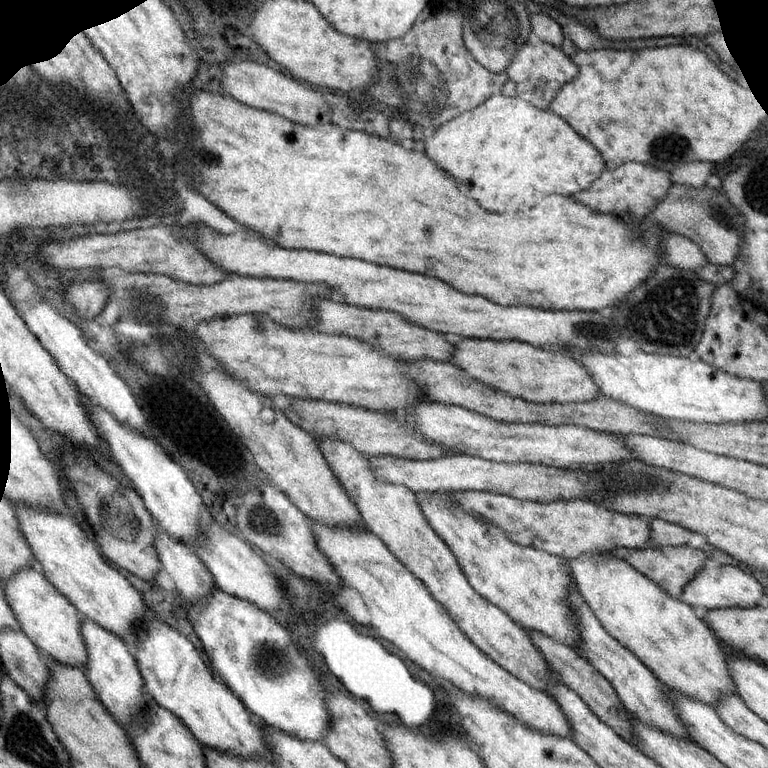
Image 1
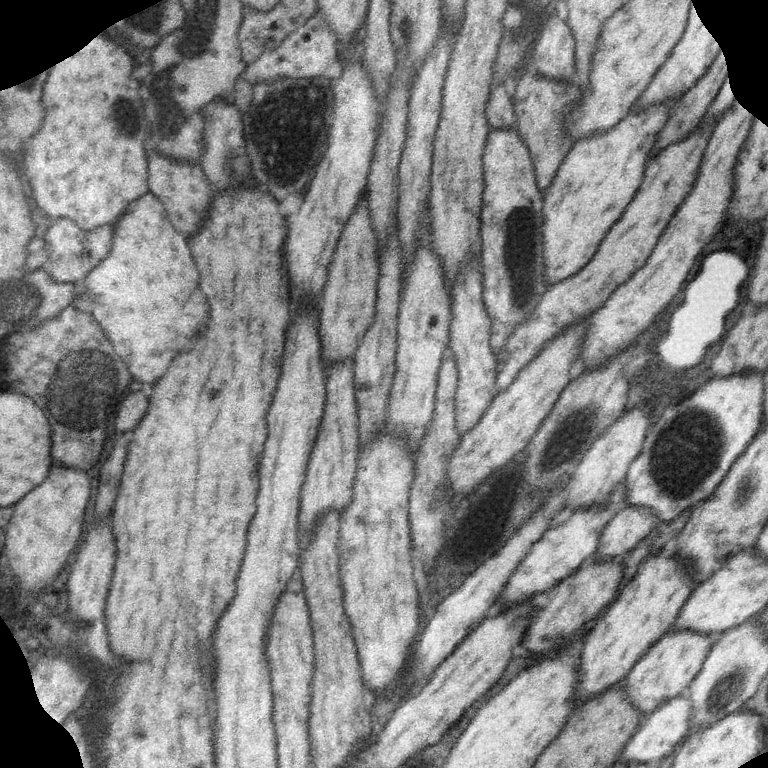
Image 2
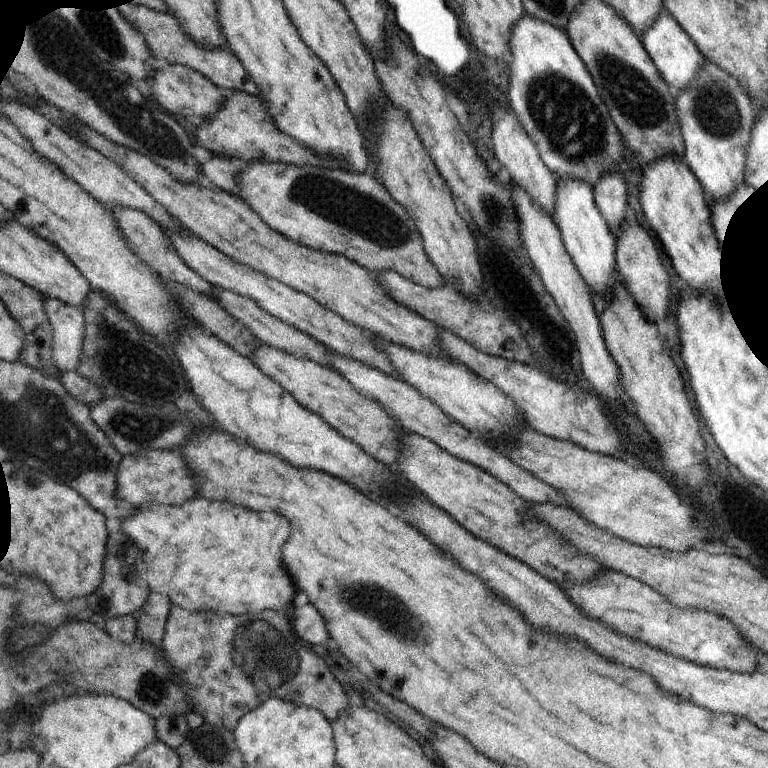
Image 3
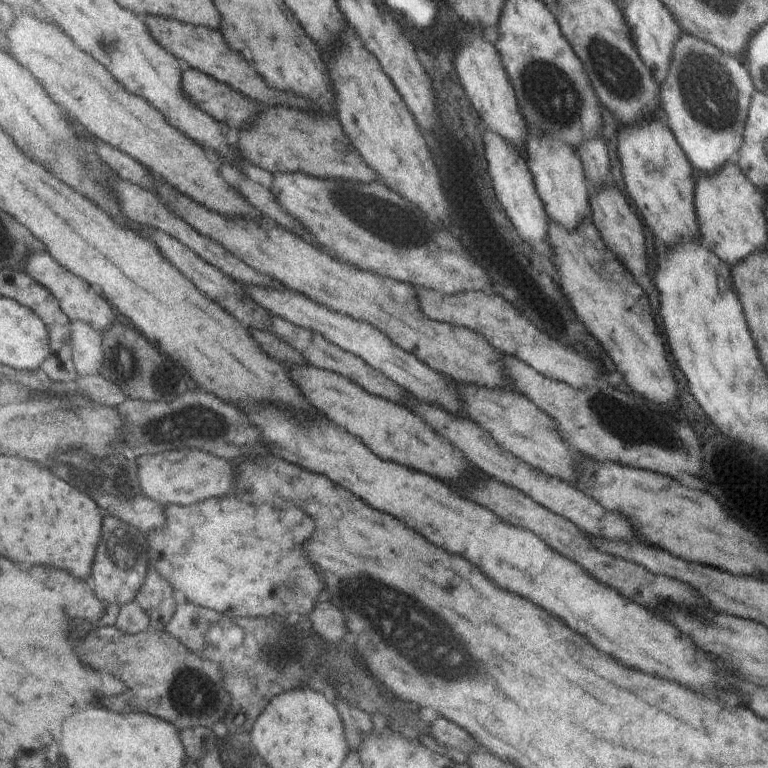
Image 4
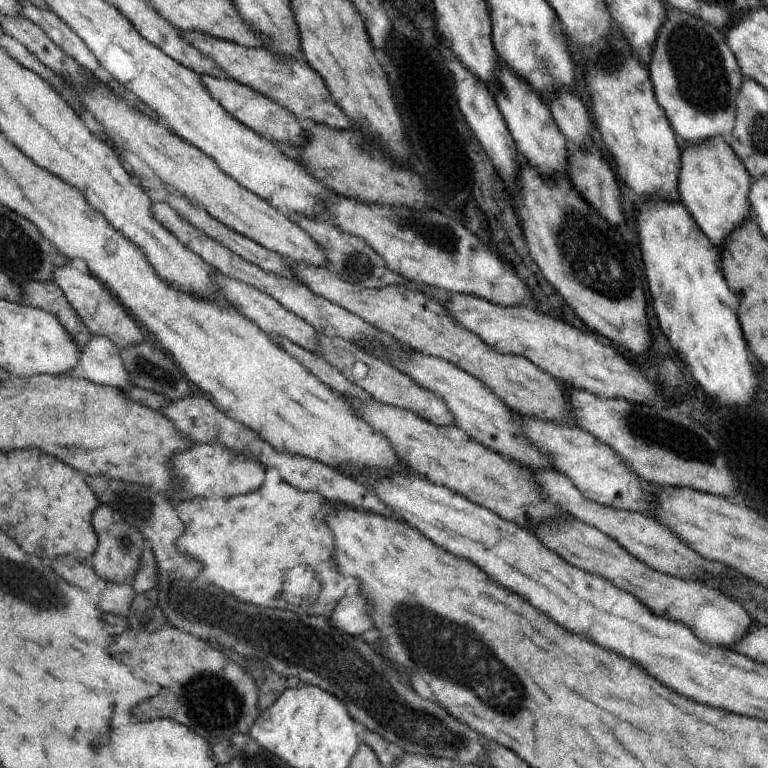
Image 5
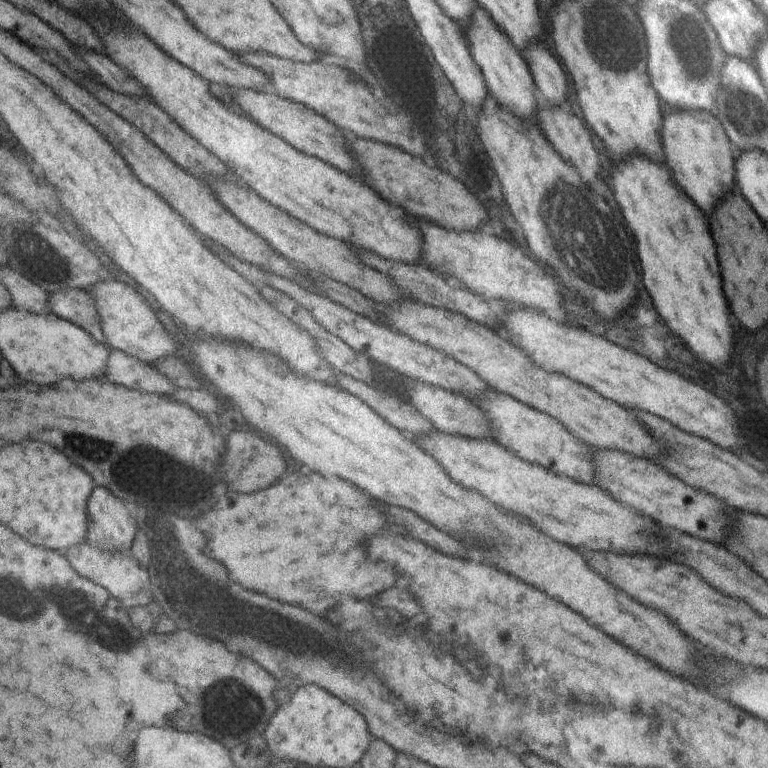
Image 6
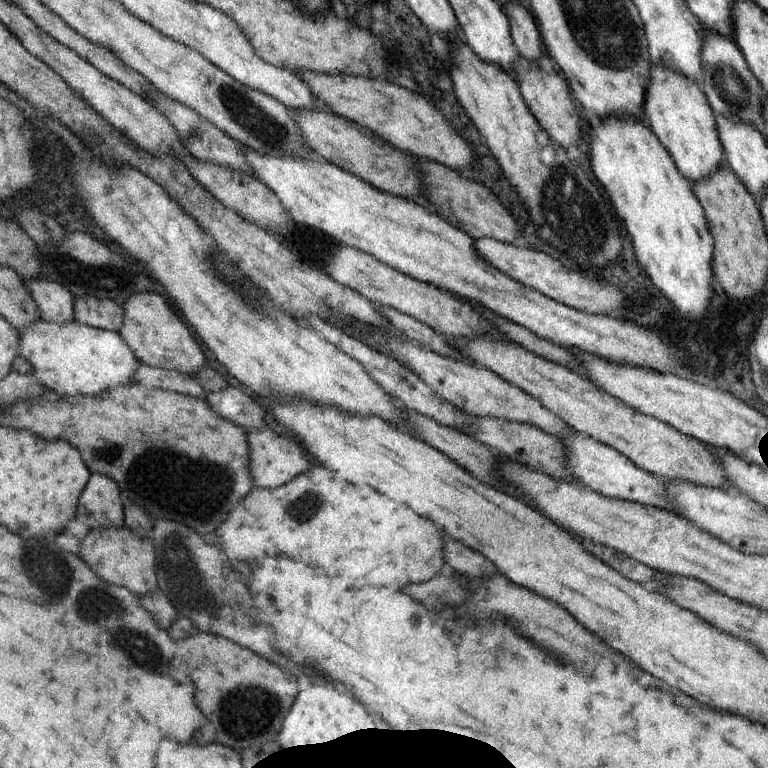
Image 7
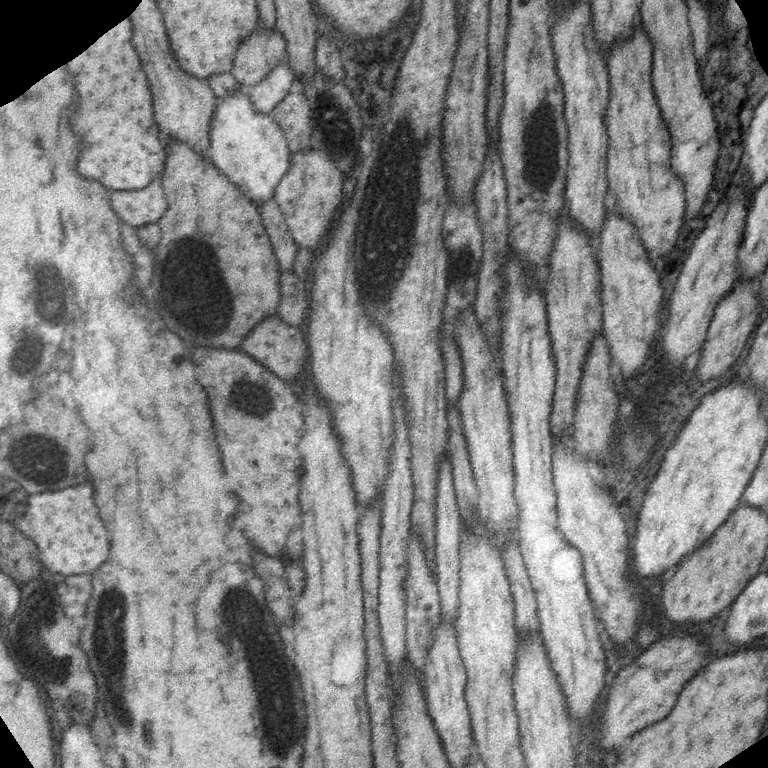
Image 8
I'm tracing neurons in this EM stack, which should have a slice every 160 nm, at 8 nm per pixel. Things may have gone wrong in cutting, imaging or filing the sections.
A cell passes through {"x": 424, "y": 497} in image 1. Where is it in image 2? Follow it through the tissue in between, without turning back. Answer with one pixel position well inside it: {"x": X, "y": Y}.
{"x": 600, "y": 175}

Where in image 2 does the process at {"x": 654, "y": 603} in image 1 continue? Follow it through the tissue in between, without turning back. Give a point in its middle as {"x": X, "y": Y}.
{"x": 634, "y": 44}

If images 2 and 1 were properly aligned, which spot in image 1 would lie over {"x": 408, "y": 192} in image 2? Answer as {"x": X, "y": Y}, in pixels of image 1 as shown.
{"x": 572, "y": 428}

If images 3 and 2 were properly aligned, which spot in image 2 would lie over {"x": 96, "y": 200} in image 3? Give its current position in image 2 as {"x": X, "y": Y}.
{"x": 421, "y": 44}

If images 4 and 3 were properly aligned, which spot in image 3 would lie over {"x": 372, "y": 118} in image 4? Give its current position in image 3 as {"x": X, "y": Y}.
{"x": 372, "y": 118}

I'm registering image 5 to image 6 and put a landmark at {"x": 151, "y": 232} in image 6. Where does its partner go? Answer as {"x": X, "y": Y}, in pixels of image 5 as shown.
{"x": 151, "y": 232}

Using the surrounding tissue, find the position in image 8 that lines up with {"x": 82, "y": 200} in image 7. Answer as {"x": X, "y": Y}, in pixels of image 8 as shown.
{"x": 373, "y": 31}

